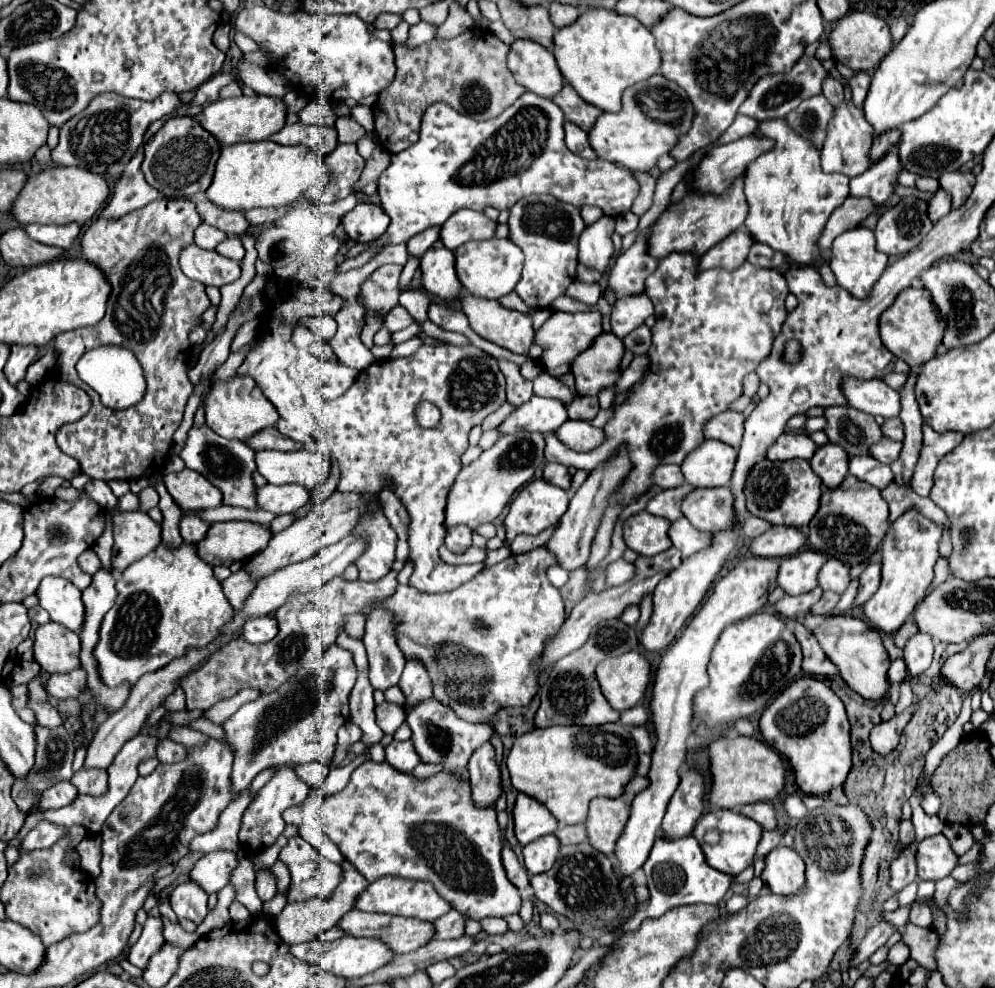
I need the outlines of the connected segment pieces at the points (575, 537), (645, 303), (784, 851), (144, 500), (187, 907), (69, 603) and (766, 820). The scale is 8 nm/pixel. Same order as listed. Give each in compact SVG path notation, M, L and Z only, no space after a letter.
M622 449L616 459L610 459L604 465L600 465L598 469L594 469L588 475L588 479L582 483L582 487L576 491L576 495L570 499L570 505L568 505L568 511L566 511L564 519L560 519L554 533L544 543L544 547L548 551L552 551L552 555L556 557L556 561L562 569L574 571L574 569L582 567L588 561L590 543L592 543L592 539L596 535L596 529L600 525L600 517L602 517L604 509L608 507L608 499L614 495L616 487L620 485L620 481L626 477L628 471L630 471L630 459Z
M646 293L640 295L626 295L624 299L618 299L612 307L612 333L616 337L626 337L630 331L640 327L648 315L652 315L654 307Z
M776 847L772 849L766 857L764 857L764 871L762 871L762 881L768 885L768 889L776 895L790 895L790 893L796 893L802 885L804 885L804 861L800 855L796 855L794 849L790 847Z
M146 487L140 491L140 503L142 503L142 511L148 511L152 507L158 505L158 493L152 489L152 487Z
M182 883L170 893L170 905L178 919L190 919L196 925L208 915L208 895L196 883Z
M48 577L42 579L38 591L40 607L44 607L52 621L68 627L70 631L80 631L84 621L84 605L80 599L80 591L68 583L64 577Z
M752 803L748 807L740 807L738 809L742 815L754 819L764 831L770 831L778 825L778 819L776 819L776 811L770 803Z

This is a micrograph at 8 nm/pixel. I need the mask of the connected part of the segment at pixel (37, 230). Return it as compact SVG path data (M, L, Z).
M68 223L68 225L28 225L26 233L32 239L36 239L38 243L68 249L72 245L72 241L78 237L80 225L78 223Z

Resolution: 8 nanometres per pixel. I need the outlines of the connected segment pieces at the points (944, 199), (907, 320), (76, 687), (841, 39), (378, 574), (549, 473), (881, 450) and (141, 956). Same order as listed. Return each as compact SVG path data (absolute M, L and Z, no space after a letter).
M938 189L932 201L928 203L928 217L932 219L932 223L936 223L936 219L942 219L944 215L948 215L948 211L950 211L950 195Z
M914 287L904 289L896 297L896 303L892 303L892 307L888 307L884 315L880 315L882 343L892 351L894 357L910 363L910 367L920 367L934 357L934 351L942 341L942 333L944 325L938 319L932 297L928 295L926 289L914 289Z
M82 669L50 675L46 683L46 691L56 699L68 699L68 697L74 699L84 691L84 687L86 687L86 673Z
M852 13L842 17L836 27L832 29L828 37L828 45L832 51L832 59L848 65L850 69L860 69L860 71L874 71L878 63L884 59L884 55L892 49L892 39L890 39L890 29L886 21L882 21L876 15L870 13Z
M384 513L366 517L354 533L368 535L368 547L360 559L356 559L356 567L360 571L360 581L378 581L382 579L394 563L396 549L396 533L392 531Z
M544 463L542 479L544 479L546 483L558 485L558 487L562 487L562 489L568 489L568 487L570 487L570 473L568 473L568 467L558 465L558 463Z
M882 437L876 445L870 447L870 453L874 459L878 459L880 463L894 463L898 457L900 457L900 451L902 451L902 443L898 441L892 441L888 437Z
M148 917L146 925L144 925L144 931L138 939L138 943L134 947L130 947L130 955L128 955L128 961L140 969L146 967L148 959L160 951L160 947L164 945L164 937L162 937L162 931L164 931L164 923L160 917Z

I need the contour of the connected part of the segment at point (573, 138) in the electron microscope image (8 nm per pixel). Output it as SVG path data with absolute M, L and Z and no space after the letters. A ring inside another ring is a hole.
M570 121L564 123L564 129L566 129L566 145L572 153L592 153L592 159L596 159L596 153L590 149L586 131L582 131L580 127L576 127Z

